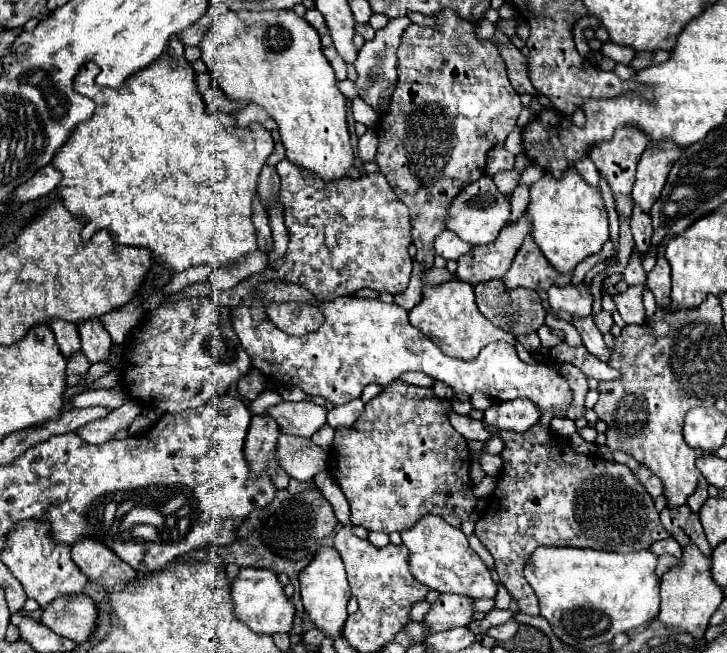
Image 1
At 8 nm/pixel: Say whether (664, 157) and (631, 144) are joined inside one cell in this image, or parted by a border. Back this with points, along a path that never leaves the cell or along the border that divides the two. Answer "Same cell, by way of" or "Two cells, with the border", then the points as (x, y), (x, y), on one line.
Two cells, with the border (633, 205), (631, 193), (635, 184), (637, 165), (644, 150), (651, 145)

